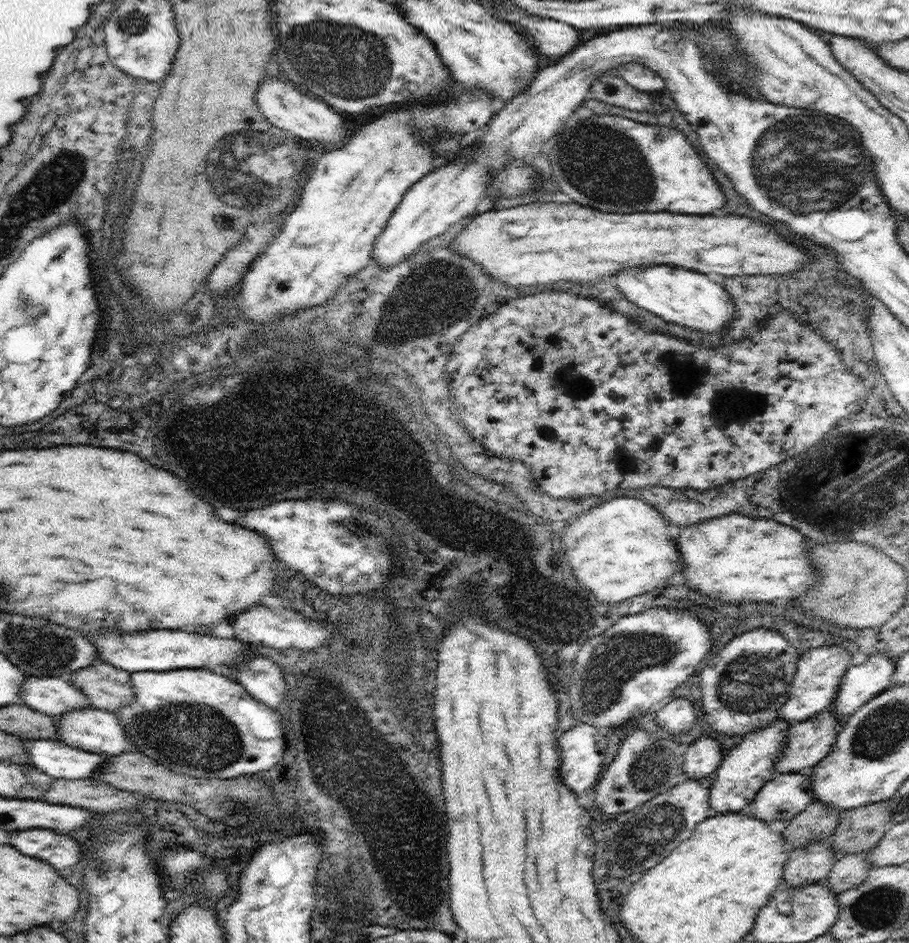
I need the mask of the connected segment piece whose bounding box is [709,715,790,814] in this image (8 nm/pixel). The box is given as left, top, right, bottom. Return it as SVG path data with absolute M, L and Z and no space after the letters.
M777 717L768 726L753 730L745 734L740 745L728 750L718 770L712 777L712 784L709 792L709 805L717 814L725 812L740 812L748 802L757 796L758 791L773 778L773 772L777 754L785 747L789 733L787 720Z

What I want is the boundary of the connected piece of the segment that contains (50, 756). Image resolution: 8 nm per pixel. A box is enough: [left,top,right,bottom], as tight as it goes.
[25,738,106,779]

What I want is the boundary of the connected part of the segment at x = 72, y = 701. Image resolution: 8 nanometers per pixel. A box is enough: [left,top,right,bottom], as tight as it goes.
[20,676,90,718]

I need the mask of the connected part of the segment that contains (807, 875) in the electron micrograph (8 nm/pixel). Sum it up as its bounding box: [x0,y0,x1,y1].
[783,840,838,887]

